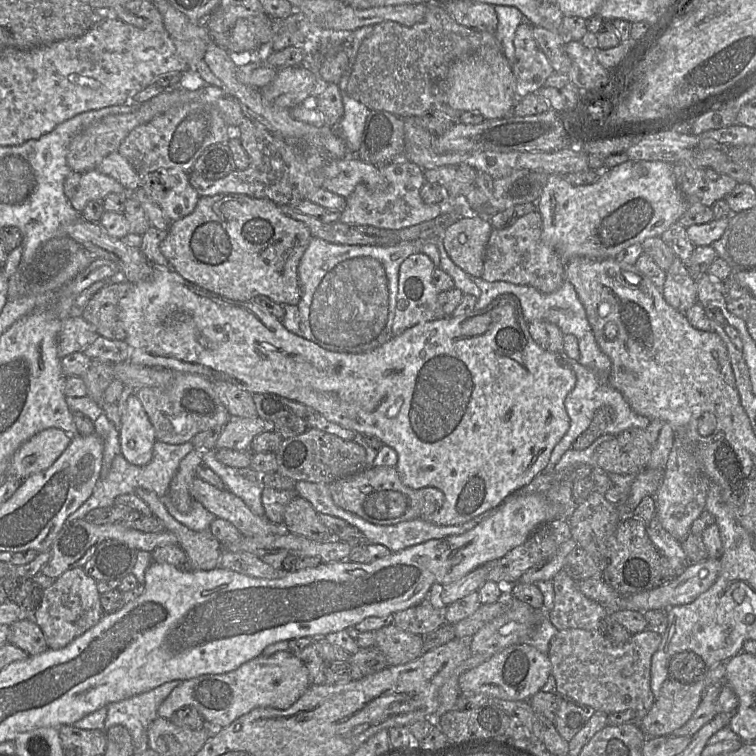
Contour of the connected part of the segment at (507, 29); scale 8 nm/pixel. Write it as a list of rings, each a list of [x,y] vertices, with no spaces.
[[[495,5],[495,11],[498,17],[498,27],[496,38],[501,45],[501,50],[509,61],[512,68],[514,57],[514,38],[518,26],[525,21],[525,16],[516,7]]]

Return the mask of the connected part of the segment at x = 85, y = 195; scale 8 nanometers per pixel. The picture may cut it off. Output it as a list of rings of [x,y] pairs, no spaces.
[[[93,169],[82,173],[76,193],[70,199],[74,210],[81,213],[93,200],[102,201],[110,193],[124,193],[124,187],[114,178]]]

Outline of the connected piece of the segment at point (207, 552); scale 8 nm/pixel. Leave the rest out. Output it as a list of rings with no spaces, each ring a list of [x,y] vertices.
[[[138,488],[134,494],[149,506],[152,514],[163,523],[165,530],[177,537],[178,545],[187,554],[193,570],[208,571],[218,567],[223,547],[209,529],[196,532],[177,522],[154,492]]]

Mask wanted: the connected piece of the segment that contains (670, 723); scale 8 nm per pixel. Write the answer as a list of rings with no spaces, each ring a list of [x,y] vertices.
[[[722,662],[709,668],[704,678],[696,683],[684,684],[675,679],[668,679],[664,683],[660,695],[655,699],[649,713],[635,722],[647,737],[671,735],[690,720],[702,700],[703,690],[714,683],[725,683],[725,675],[725,662]]]

